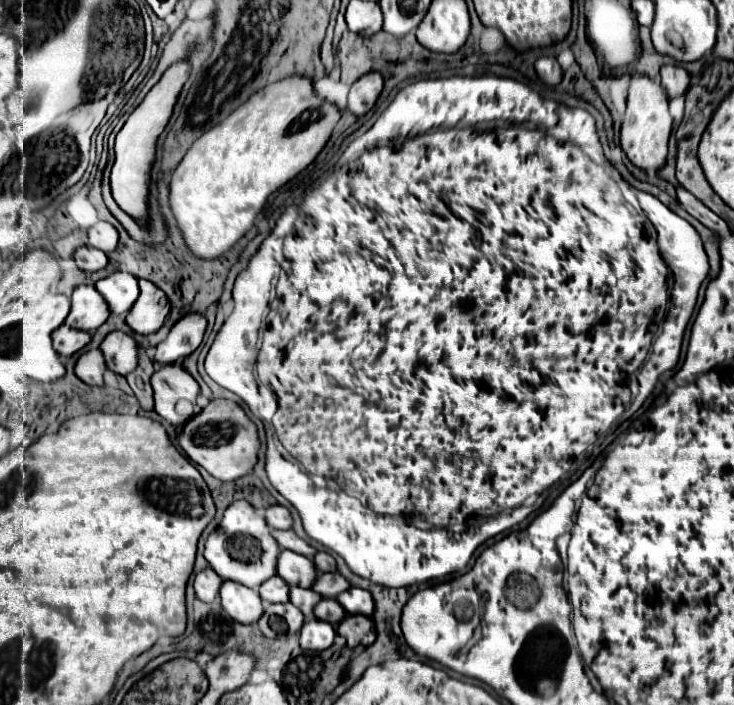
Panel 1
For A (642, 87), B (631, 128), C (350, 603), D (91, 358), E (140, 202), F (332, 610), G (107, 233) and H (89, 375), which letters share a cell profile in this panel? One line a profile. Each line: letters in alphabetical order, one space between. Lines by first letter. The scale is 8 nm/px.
A B
C
D H
E
F
G

